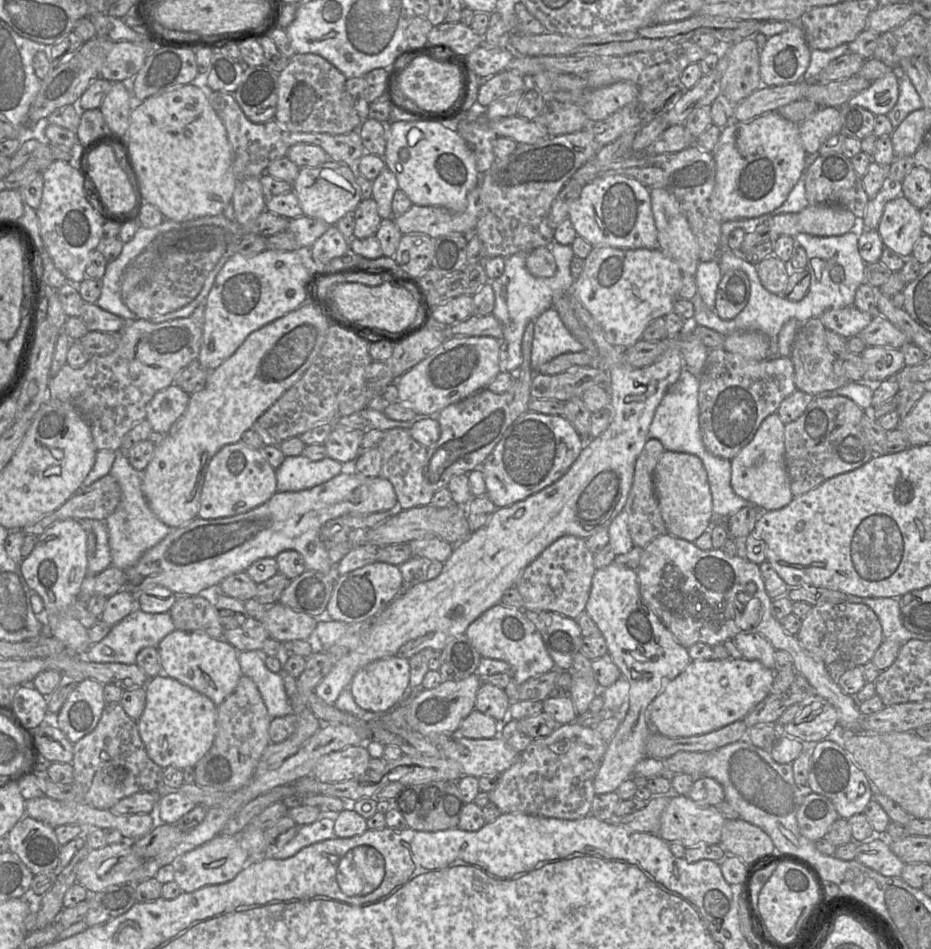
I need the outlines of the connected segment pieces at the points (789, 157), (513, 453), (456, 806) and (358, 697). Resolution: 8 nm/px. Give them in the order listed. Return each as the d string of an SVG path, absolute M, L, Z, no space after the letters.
M771 111L748 121L731 121L722 128L712 151L716 163L715 186L710 197L710 211L719 222L754 218L780 207L798 182L807 153L800 139L799 124Z
M525 412L506 429L480 467L486 495L497 508L524 500L561 478L579 456L585 442L563 415Z
M432 781L406 785L395 797L396 809L403 815L407 826L416 831L437 832L459 828L465 803L457 781Z
M389 657L373 661L354 675L350 690L356 704L367 711L385 712L399 702L411 700L414 695L409 686L410 665L409 660L400 657Z

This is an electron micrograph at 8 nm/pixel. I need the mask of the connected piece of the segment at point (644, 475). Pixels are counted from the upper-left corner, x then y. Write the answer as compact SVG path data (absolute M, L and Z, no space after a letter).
M649 438L636 460L632 487L624 506L628 530L634 546L645 548L654 538L666 533L654 486L654 470L664 451L661 441Z

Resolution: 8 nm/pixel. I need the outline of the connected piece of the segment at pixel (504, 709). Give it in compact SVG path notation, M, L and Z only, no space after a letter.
M484 683L476 694L475 709L496 721L506 721L509 716L510 699L504 689Z

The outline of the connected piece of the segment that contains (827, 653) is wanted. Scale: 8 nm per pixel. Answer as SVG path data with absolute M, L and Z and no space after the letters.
M850 602L813 606L802 619L796 637L807 651L826 665L844 662L853 666L863 666L871 661L884 639L882 626L875 612L865 604Z

